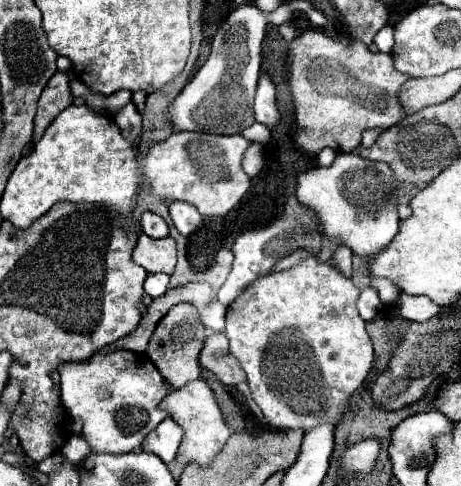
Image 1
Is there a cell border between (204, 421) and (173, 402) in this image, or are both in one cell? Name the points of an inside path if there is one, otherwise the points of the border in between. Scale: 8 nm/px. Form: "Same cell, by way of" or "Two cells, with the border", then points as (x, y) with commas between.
Same cell, by way of (197, 405)

